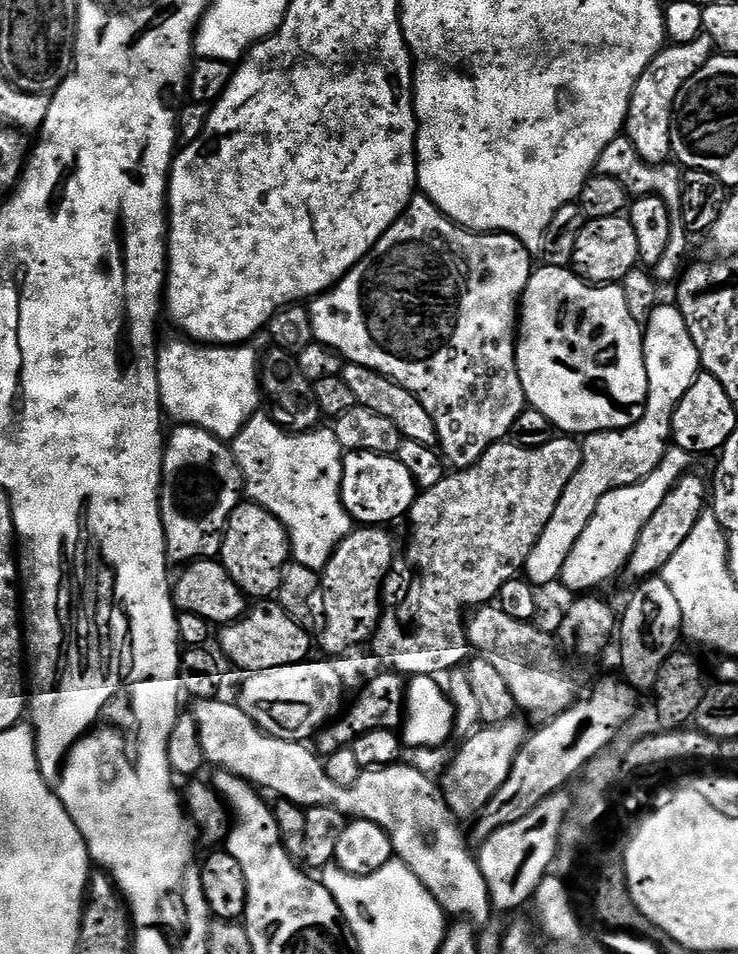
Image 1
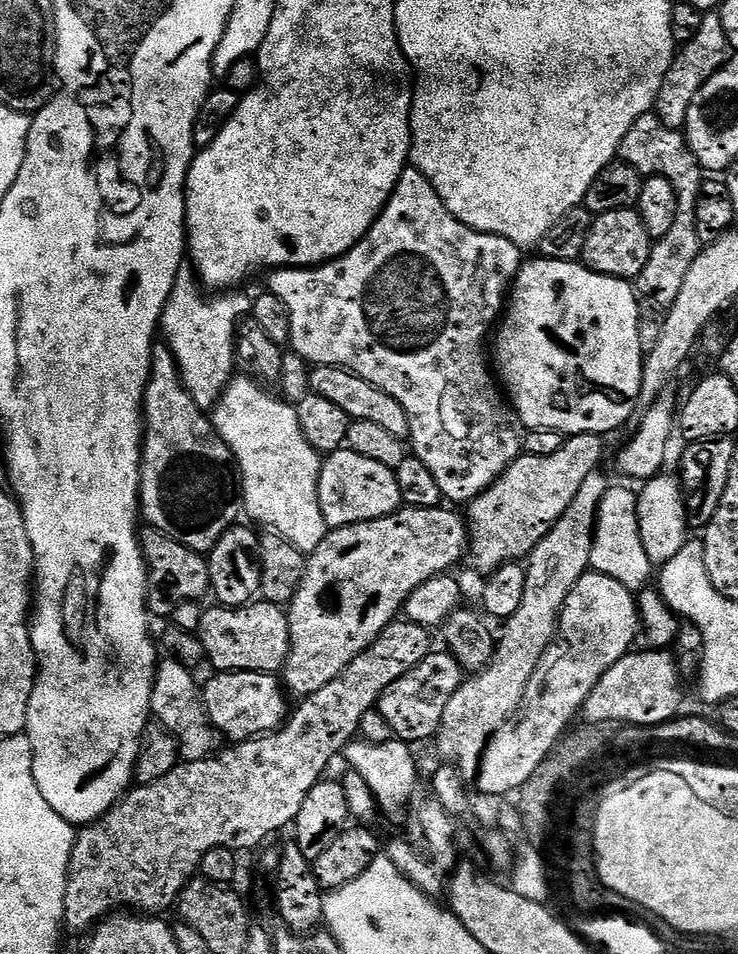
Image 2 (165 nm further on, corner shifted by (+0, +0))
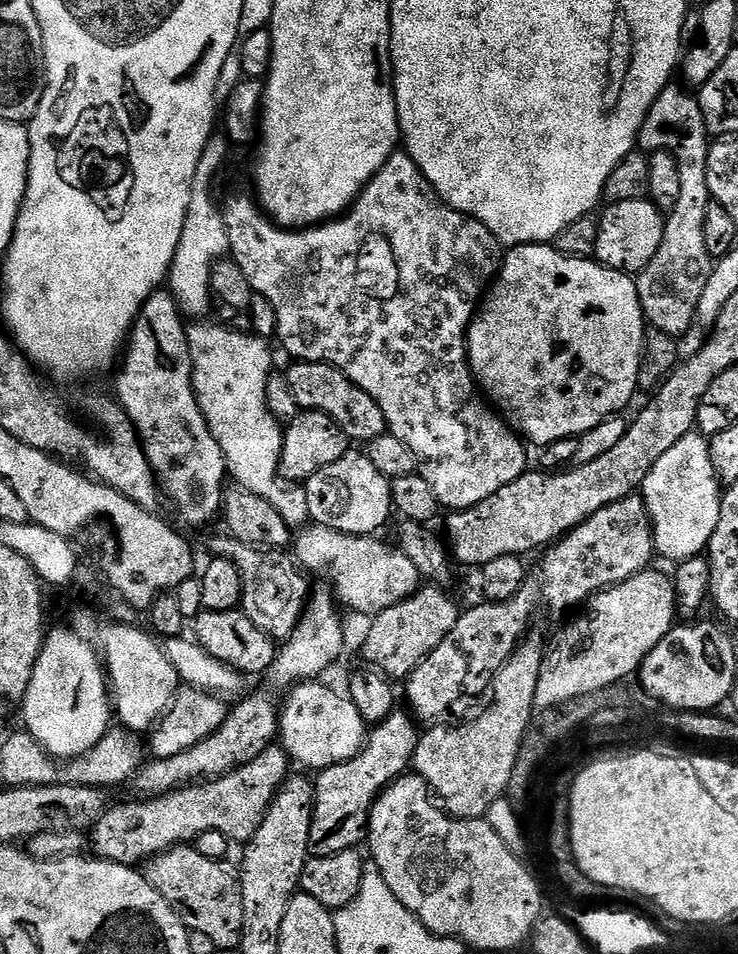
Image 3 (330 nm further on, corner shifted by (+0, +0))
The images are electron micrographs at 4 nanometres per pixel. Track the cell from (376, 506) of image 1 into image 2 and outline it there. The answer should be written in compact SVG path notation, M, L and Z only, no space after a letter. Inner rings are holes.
M347 446L323 457L318 478L318 502L329 529L386 518L402 506L395 471L382 466L382 462L354 454Z

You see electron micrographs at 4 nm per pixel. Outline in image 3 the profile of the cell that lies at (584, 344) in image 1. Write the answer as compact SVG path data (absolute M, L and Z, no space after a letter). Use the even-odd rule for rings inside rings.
M551 243L517 244L503 253L499 273L494 283L487 289L476 315L472 317L472 322L468 326L466 359L473 376L476 377L481 393L503 413L507 423L529 445L543 446L550 442L558 442L562 438L571 436L579 438L603 420L608 420L625 411L623 408L631 402L632 395L638 392L638 370L640 369L640 357L644 351L645 335L644 311L638 298L636 281L629 273L610 270L592 258L574 260L571 256L563 256Z

